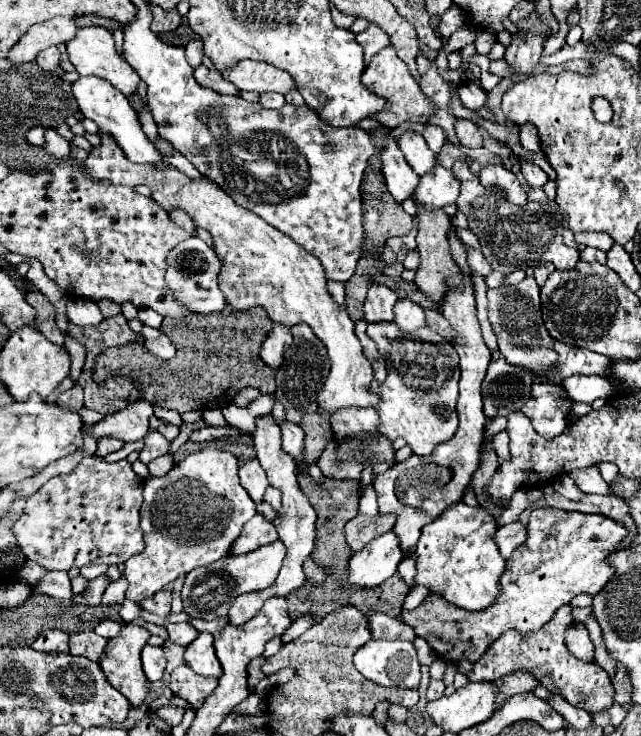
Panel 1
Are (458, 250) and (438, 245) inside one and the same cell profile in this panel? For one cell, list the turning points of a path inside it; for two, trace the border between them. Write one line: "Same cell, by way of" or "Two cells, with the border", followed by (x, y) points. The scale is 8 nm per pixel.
Two cells, with the border (439, 304), (443, 300), (444, 292), (450, 286), (461, 286), (461, 272), (452, 258), (448, 240), (448, 232), (452, 225)

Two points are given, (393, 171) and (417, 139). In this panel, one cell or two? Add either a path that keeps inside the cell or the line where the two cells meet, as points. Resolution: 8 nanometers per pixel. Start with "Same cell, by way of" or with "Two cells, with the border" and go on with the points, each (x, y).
Two cells, with the border (397, 141), (408, 164), (421, 177)

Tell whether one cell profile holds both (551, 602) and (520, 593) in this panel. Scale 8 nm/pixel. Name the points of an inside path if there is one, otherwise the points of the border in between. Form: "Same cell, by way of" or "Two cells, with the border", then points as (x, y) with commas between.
Same cell, by way of (536, 596)

